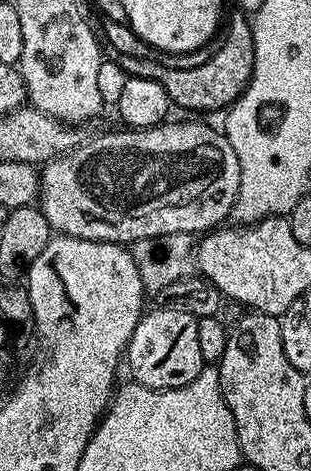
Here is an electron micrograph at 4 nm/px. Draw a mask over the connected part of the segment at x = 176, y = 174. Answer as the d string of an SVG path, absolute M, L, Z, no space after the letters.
M186 118L179 124L163 122L155 128L136 128L133 130L121 130L122 132L106 132L103 136L94 136L83 139L78 147L54 160L49 160L40 172L40 207L48 218L51 229L63 236L75 236L85 240L99 240L109 244L121 244L133 246L140 240L157 241L168 236L185 236L187 234L205 234L217 229L223 223L225 216L229 217L234 211L234 203L240 190L240 162L236 162L236 150L228 142L228 138L218 129L209 128L206 124L197 124L197 119Z

